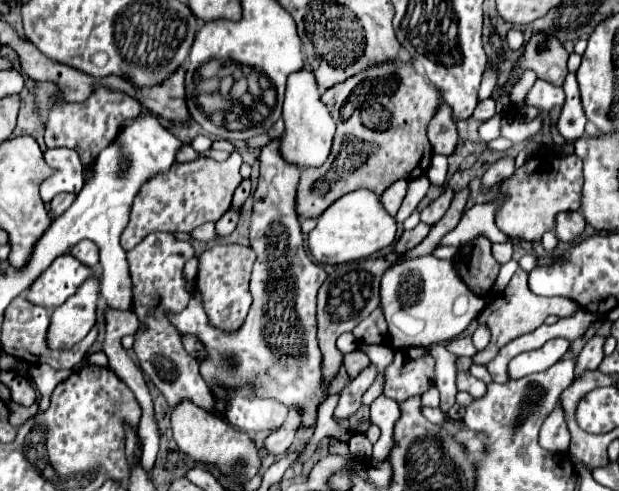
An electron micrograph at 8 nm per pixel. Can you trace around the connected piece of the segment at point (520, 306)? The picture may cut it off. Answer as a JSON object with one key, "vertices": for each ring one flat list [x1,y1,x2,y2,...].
{"vertices":[[517,269,517,273,515,273,515,275,511,277,511,281,509,281,505,293,501,293,499,297,495,297,495,299,491,301,491,305,487,305,485,311,483,311,485,323,487,323,489,329,491,329,491,343,489,343,483,351,479,351,473,359,475,359,475,363,479,363,479,365,489,363,489,361,497,355,497,351,499,351,505,343,509,343,509,341,513,341,517,335,521,335,523,329,535,329,535,327,541,325,549,315,565,318,572,316,575,311,577,311,577,303,571,301,571,299,533,295,531,289,527,287,527,273,525,273,523,269]]}

